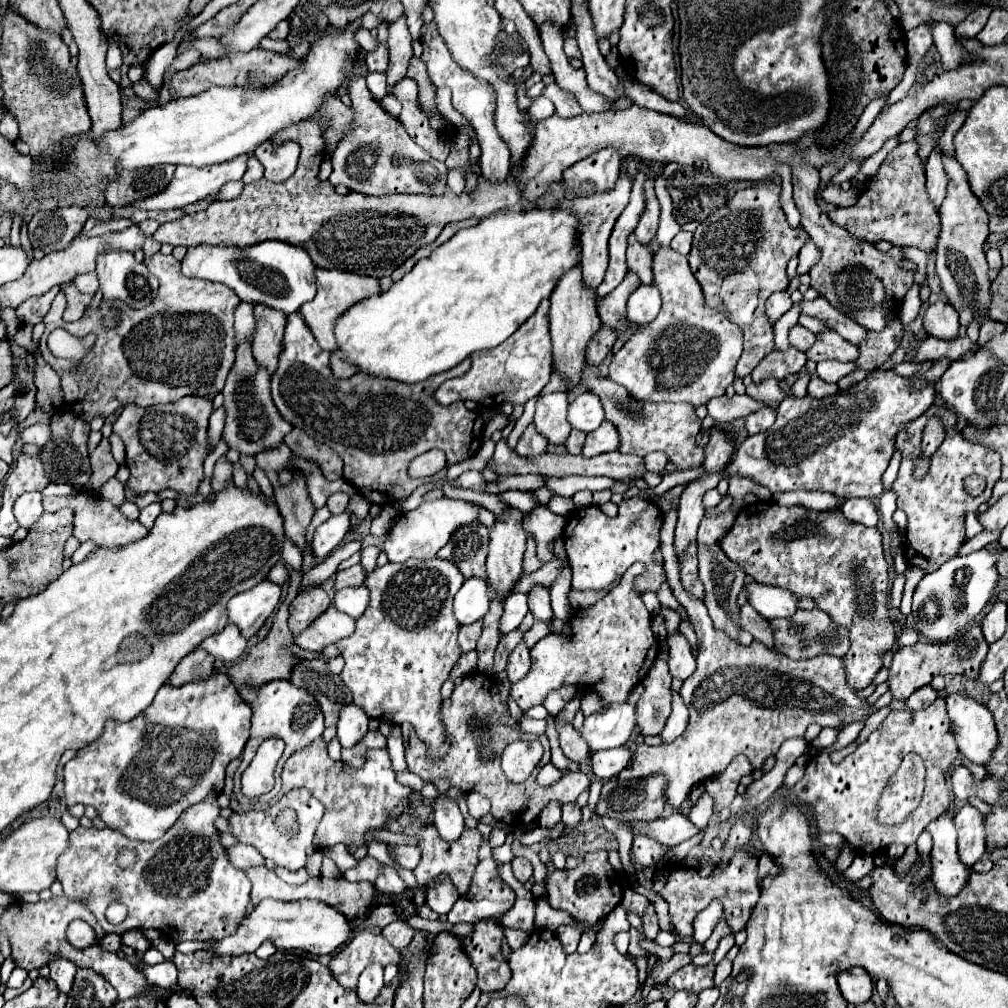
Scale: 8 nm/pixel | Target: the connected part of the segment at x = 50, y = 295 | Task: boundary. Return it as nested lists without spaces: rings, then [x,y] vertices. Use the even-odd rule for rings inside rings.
[[[56,286],[56,288],[52,288],[50,292],[42,294],[42,296],[36,296],[36,298],[26,300],[22,306],[16,308],[16,316],[18,316],[18,320],[20,320],[22,324],[30,324],[30,326],[42,322],[42,318],[44,318],[46,312],[50,310],[52,300],[56,298],[56,294],[58,294],[60,290],[62,290],[62,288]]]

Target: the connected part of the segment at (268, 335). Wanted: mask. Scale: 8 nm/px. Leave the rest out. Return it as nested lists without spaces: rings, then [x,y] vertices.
[[[256,304],[254,316],[256,316],[256,332],[254,332],[252,352],[254,352],[256,362],[262,368],[268,368],[268,372],[272,374],[276,370],[278,354],[282,348],[286,314],[266,308],[262,304]]]

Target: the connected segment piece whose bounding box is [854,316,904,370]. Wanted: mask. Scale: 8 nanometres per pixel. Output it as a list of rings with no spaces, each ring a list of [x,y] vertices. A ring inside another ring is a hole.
[[[892,316],[892,320],[888,320],[882,332],[868,332],[866,340],[858,344],[860,360],[854,360],[856,368],[858,370],[880,368],[886,362],[886,358],[898,348],[902,332],[904,332],[904,324],[900,322],[898,316]]]

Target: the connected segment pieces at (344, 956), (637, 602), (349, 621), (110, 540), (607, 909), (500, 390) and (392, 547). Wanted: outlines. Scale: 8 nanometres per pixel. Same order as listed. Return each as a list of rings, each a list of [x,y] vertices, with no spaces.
[[[358,932],[352,942],[340,950],[328,968],[334,972],[336,980],[346,986],[346,988],[356,988],[356,980],[362,974],[362,970],[370,962],[380,962],[380,964],[396,964],[400,958],[400,952],[396,952],[388,940],[382,934],[372,934],[372,932]]]
[[[626,572],[624,578],[620,580],[620,584],[600,602],[596,602],[590,608],[584,608],[578,616],[574,616],[570,620],[572,626],[572,636],[564,636],[564,634],[548,634],[544,640],[540,640],[532,650],[530,650],[530,658],[532,658],[532,668],[526,674],[526,678],[522,682],[512,684],[510,688],[510,698],[516,700],[516,704],[522,710],[532,708],[534,704],[542,704],[542,700],[546,698],[546,694],[550,690],[560,688],[562,684],[578,684],[584,686],[592,692],[598,692],[600,698],[606,704],[614,704],[614,702],[626,702],[630,692],[634,690],[634,686],[644,680],[644,676],[648,674],[650,666],[654,664],[656,658],[656,638],[654,632],[650,628],[650,612],[646,610],[640,594],[634,588],[634,578]]]
[[[330,606],[324,614],[314,620],[308,630],[300,632],[300,636],[294,636],[294,642],[312,652],[320,652],[324,646],[334,644],[354,632],[354,618],[338,612],[334,606]]]
[[[78,494],[78,496],[54,496],[43,498],[44,510],[47,512],[56,512],[60,508],[74,508],[76,510],[76,518],[74,518],[74,536],[80,540],[80,542],[86,542],[86,540],[92,540],[96,542],[100,548],[120,548],[120,546],[126,546],[130,542],[136,542],[136,540],[142,540],[148,530],[136,520],[128,520],[124,518],[124,514],[114,508],[108,500],[98,500],[96,496],[90,496],[90,494]]]
[[[588,850],[580,854],[582,862],[572,870],[554,870],[546,876],[546,900],[552,908],[568,912],[578,922],[598,922],[620,904],[620,882],[608,862],[606,850]]]
[[[542,300],[540,308],[508,338],[500,348],[490,348],[488,352],[474,352],[470,356],[472,368],[460,376],[446,380],[436,390],[436,400],[440,404],[452,404],[458,400],[481,402],[486,408],[498,404],[526,404],[530,398],[538,396],[540,390],[548,384],[552,374],[552,342],[548,332],[548,308],[550,300]]]
[[[452,498],[422,502],[416,510],[398,516],[396,526],[388,532],[388,538],[384,542],[384,552],[388,554],[390,562],[406,562],[408,558],[420,558],[420,560],[434,558],[436,552],[450,540],[452,532],[458,526],[470,524],[478,518],[476,510],[478,508],[474,504],[464,500],[452,500]]]

